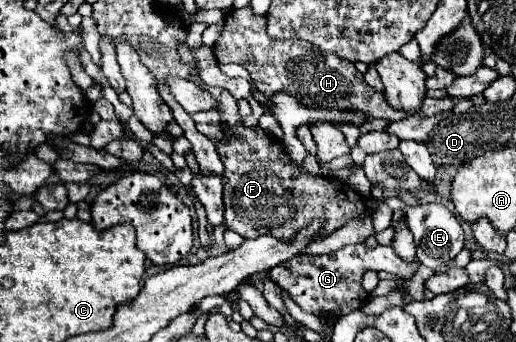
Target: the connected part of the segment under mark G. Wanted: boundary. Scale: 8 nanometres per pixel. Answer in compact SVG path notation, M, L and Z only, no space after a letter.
M348 245L336 253L330 255L298 255L298 259L290 259L290 263L280 263L270 271L270 279L276 281L282 289L286 289L292 299L298 303L302 311L308 313L322 313L328 311L332 315L346 315L358 307L362 307L368 299L368 293L362 289L362 275L366 271L388 271L394 277L412 277L416 269L420 267L420 261L414 259L414 263L406 263L404 259L398 259L392 247L378 245L376 249L368 249L362 245Z

